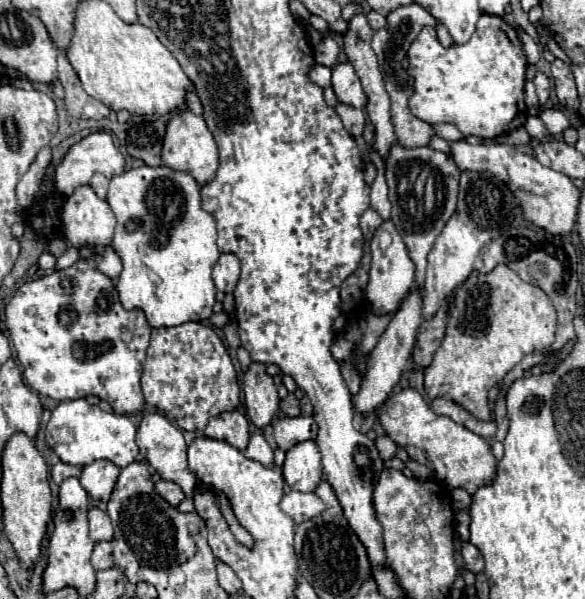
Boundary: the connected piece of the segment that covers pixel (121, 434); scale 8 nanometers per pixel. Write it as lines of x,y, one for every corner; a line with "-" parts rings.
85,399
63,401
53,409
45,427
45,441
61,461
77,467
85,467
97,459
107,459
117,467
127,467
139,457
139,449
135,445
135,425
129,421
129,417
105,413

